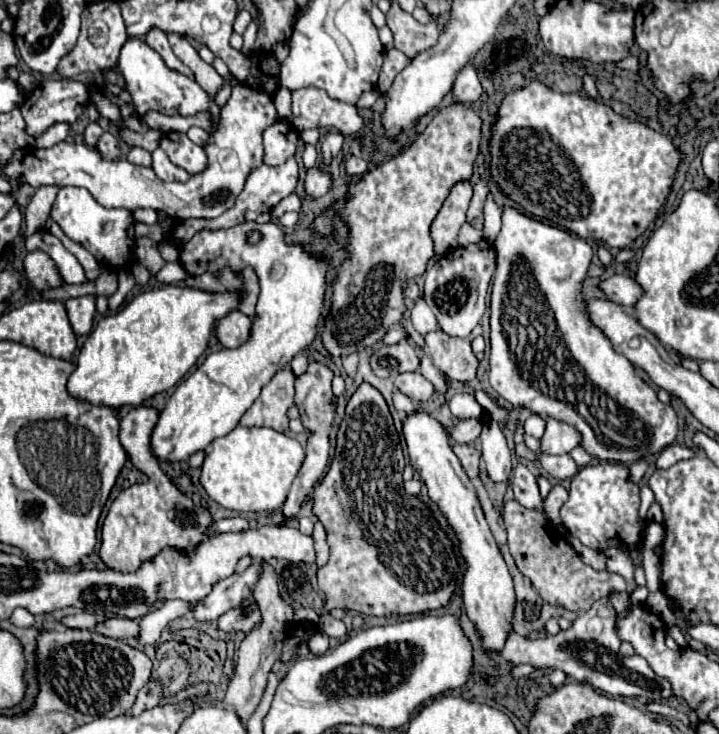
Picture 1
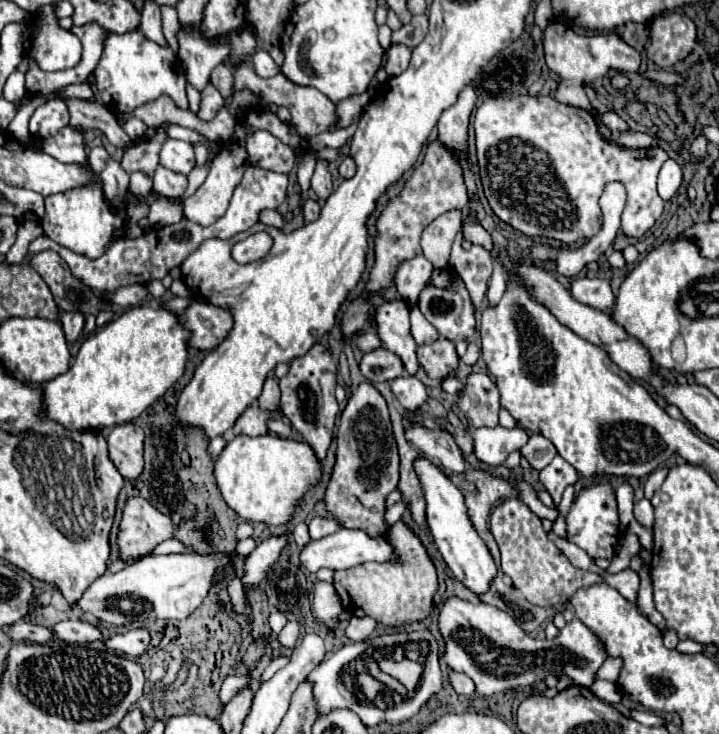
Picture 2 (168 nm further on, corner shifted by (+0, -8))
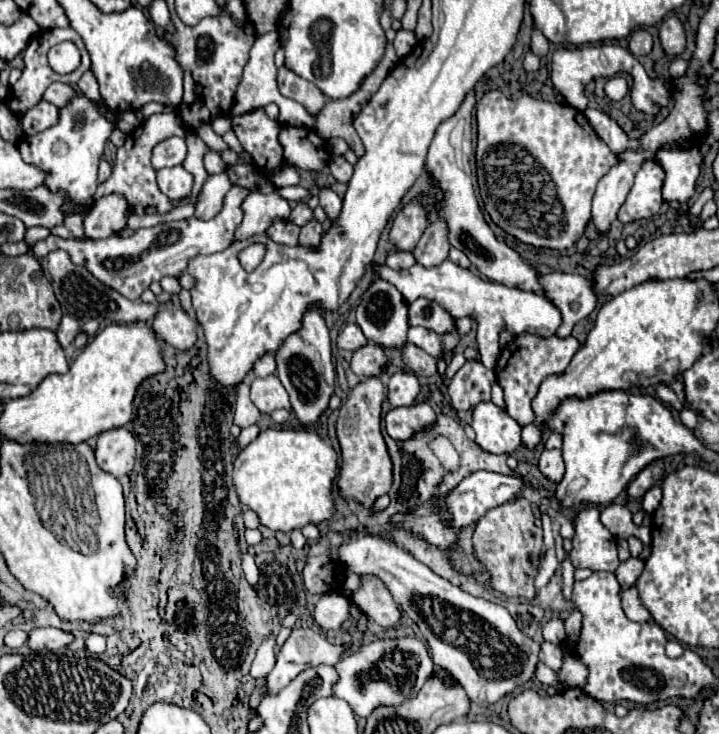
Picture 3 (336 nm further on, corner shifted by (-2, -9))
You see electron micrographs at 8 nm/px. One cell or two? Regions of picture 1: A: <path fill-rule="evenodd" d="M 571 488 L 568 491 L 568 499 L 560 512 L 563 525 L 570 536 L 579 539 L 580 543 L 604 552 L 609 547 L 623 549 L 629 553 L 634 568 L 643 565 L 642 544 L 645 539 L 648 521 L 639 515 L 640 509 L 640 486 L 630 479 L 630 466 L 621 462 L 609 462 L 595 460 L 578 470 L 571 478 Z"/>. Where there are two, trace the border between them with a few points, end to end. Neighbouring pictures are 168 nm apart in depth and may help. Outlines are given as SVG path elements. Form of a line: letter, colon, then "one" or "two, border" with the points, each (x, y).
A: one

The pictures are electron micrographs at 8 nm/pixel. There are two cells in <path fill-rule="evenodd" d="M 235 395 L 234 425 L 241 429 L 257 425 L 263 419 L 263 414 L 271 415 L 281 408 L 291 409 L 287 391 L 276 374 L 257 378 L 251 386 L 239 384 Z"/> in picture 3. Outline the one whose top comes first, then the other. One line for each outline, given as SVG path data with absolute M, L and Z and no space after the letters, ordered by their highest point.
M276 374L255 379L250 386L250 397L262 414L271 415L281 408L291 409L287 391Z
M242 383L235 390L236 409L234 413L234 425L245 429L257 425L263 419L263 414L257 409L250 397L250 386Z

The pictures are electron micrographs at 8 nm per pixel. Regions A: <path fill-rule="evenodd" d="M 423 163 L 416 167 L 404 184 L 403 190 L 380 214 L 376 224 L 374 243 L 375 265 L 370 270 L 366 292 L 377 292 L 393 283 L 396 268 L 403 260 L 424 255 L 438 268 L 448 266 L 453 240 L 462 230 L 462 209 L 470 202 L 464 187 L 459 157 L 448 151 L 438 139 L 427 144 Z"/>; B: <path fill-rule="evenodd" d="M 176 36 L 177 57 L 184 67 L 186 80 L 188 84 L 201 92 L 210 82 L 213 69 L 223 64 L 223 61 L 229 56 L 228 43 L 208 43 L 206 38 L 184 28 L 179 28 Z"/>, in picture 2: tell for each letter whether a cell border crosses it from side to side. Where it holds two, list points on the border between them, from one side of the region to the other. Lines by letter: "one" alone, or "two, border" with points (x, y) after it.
A: two, border (460, 210), (452, 208), (439, 214), (422, 231), (419, 239), (422, 253)
B: one

